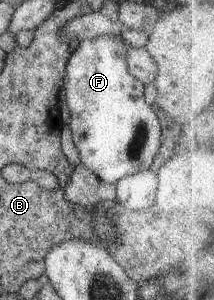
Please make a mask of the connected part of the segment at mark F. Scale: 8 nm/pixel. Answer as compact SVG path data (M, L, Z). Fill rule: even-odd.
M103 35L81 41L67 59L63 79L66 107L70 111L68 127L81 164L109 184L147 170L161 146L161 125L158 119L160 111L156 106L146 103L144 84L128 71L128 48L120 36Z

